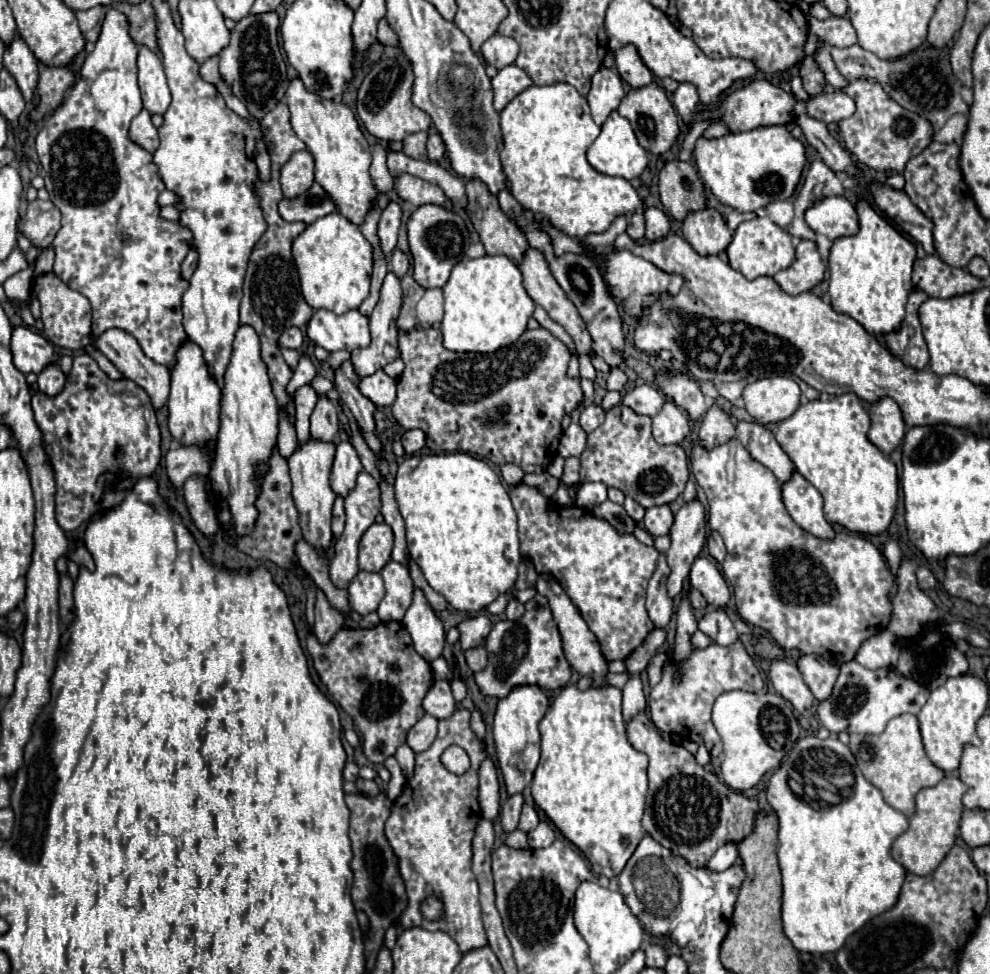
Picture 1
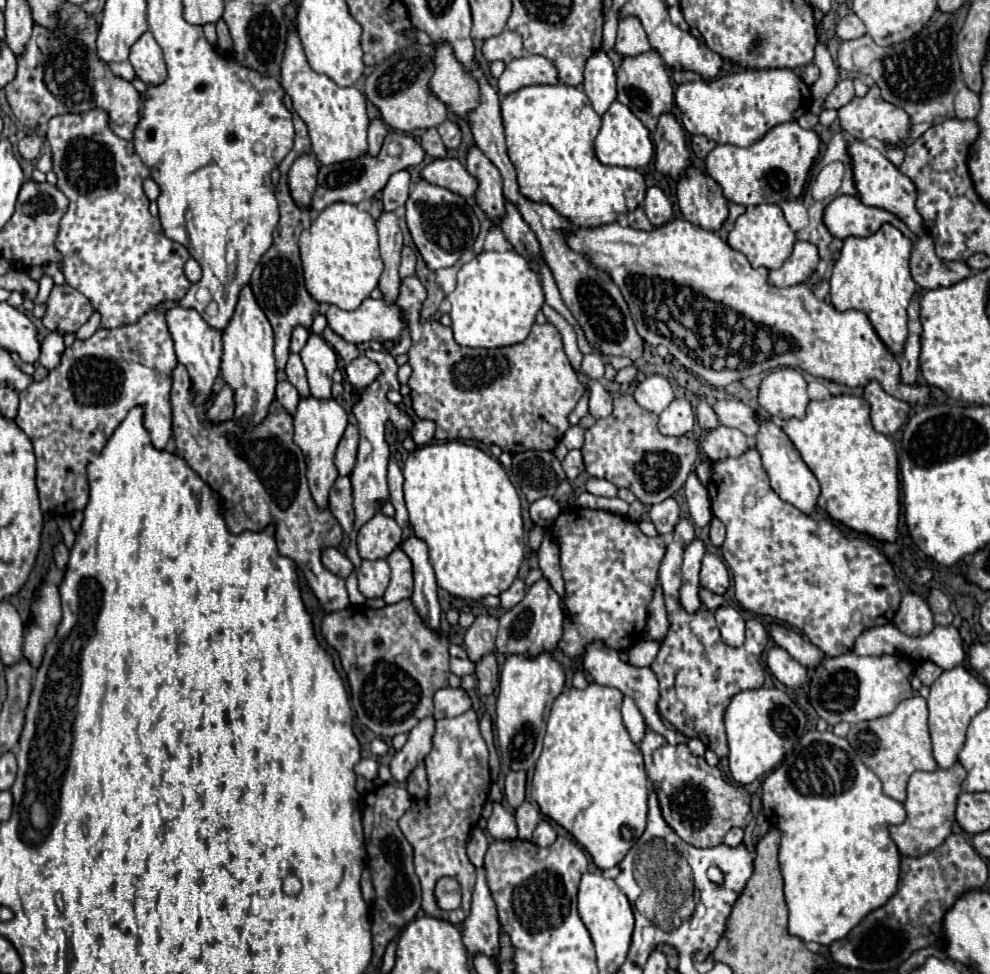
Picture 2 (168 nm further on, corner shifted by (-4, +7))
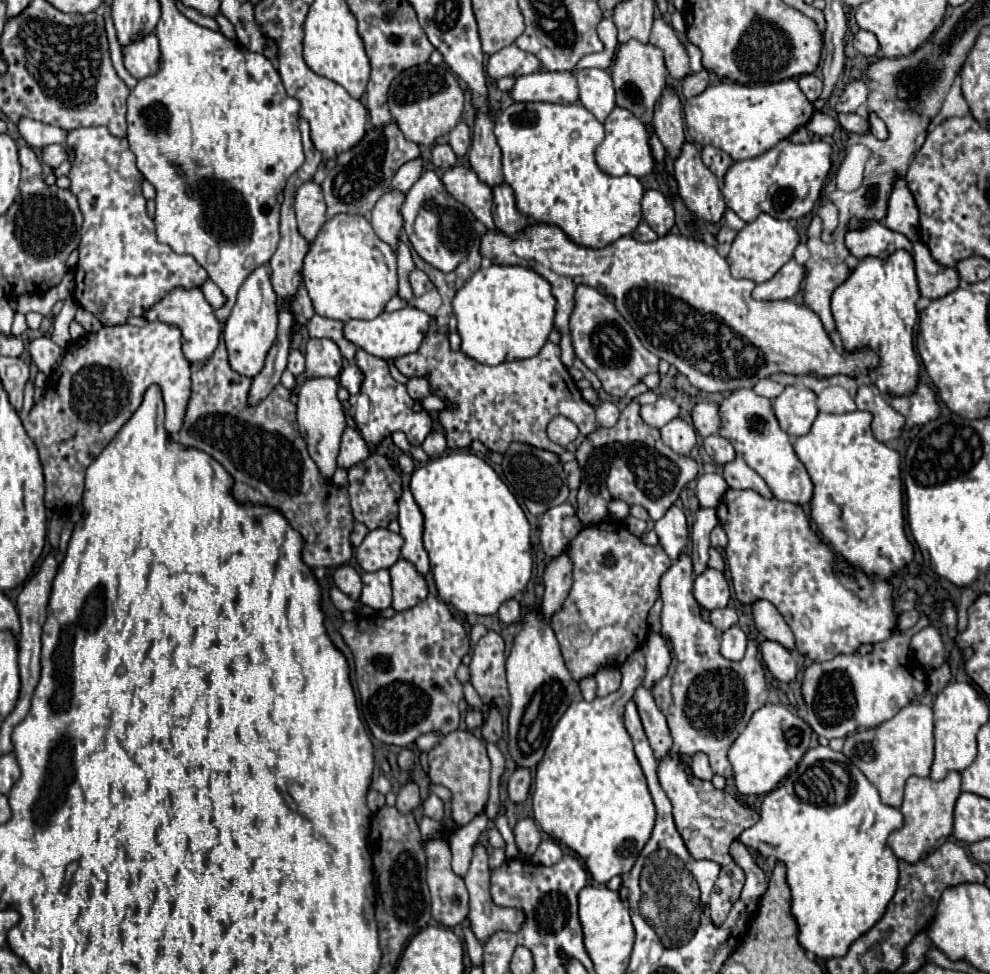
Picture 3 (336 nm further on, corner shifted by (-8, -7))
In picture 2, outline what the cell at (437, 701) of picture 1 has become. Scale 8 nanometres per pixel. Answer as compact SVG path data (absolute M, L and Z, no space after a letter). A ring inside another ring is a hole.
M452 687L440 689L434 697L434 719L458 717L470 707L472 701L464 689L452 689Z

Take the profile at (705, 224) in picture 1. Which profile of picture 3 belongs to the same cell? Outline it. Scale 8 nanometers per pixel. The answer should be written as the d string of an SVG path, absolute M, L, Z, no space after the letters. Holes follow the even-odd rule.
M684 143L682 155L674 161L674 177L678 195L694 217L708 223L718 223L722 219L726 203L720 193L720 181L702 163L700 151L692 143Z

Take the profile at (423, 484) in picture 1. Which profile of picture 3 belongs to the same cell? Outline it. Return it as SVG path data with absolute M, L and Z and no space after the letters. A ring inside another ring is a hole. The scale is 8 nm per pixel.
M458 450L448 455L442 455L442 457L436 457L436 459L430 459L426 465L418 467L414 473L412 473L412 481L410 481L410 491L416 499L416 505L420 507L422 515L424 515L424 547L426 547L426 553L430 557L430 569L432 569L432 575L434 575L434 581L438 595L444 603L456 607L458 611L466 613L466 615L496 615L500 605L508 599L514 599L518 593L522 593L530 581L530 575L532 575L532 553L530 553L530 523L522 511L522 507L518 505L516 497L510 493L510 489L502 483L502 479L498 477L498 473L484 461L480 459L478 455L474 453Z

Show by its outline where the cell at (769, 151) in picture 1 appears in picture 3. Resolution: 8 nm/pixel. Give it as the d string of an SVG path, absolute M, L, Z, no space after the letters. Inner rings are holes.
M784 139L754 159L736 161L726 171L722 185L728 209L746 223L754 221L760 213L768 213L776 219L800 219L808 215L814 209L820 189L830 173L830 155L832 147L824 141L792 143L790 139Z

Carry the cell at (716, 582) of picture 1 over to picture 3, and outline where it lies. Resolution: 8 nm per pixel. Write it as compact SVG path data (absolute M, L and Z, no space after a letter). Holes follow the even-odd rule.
M706 569L702 575L698 575L698 579L694 581L694 597L708 611L726 607L730 601L730 585L724 573Z

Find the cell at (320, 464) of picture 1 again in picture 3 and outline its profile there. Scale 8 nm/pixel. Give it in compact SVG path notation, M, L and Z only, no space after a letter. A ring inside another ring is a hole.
M308 379L298 391L298 427L300 435L308 445L308 453L314 463L320 467L320 475L330 479L336 471L336 457L340 451L340 437L346 429L346 417L342 403L336 397L338 381L336 379Z

